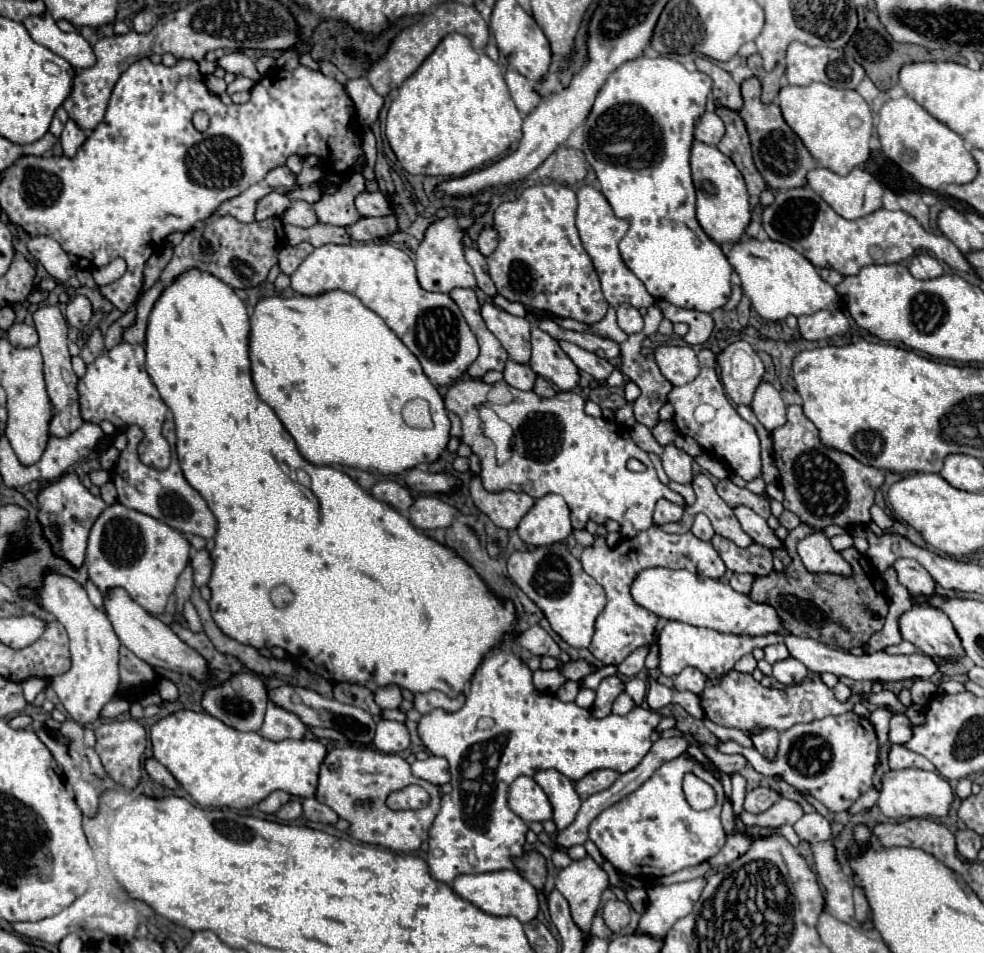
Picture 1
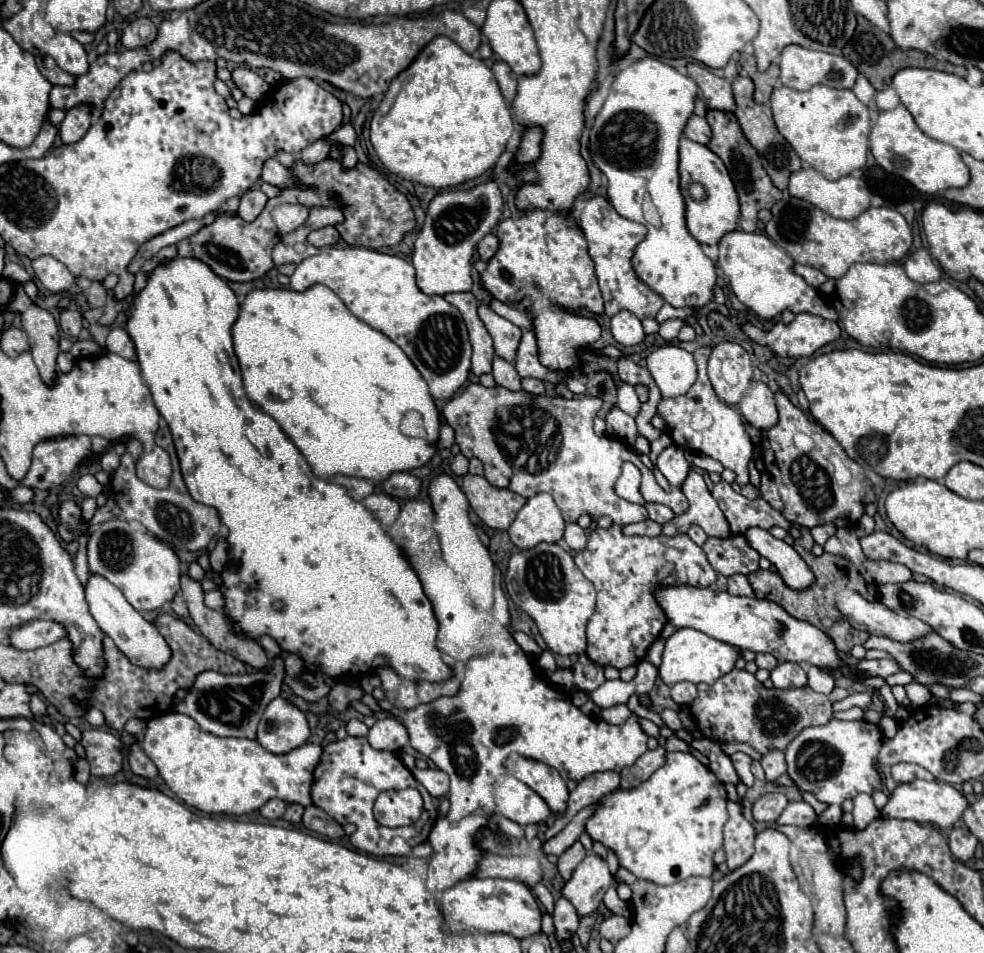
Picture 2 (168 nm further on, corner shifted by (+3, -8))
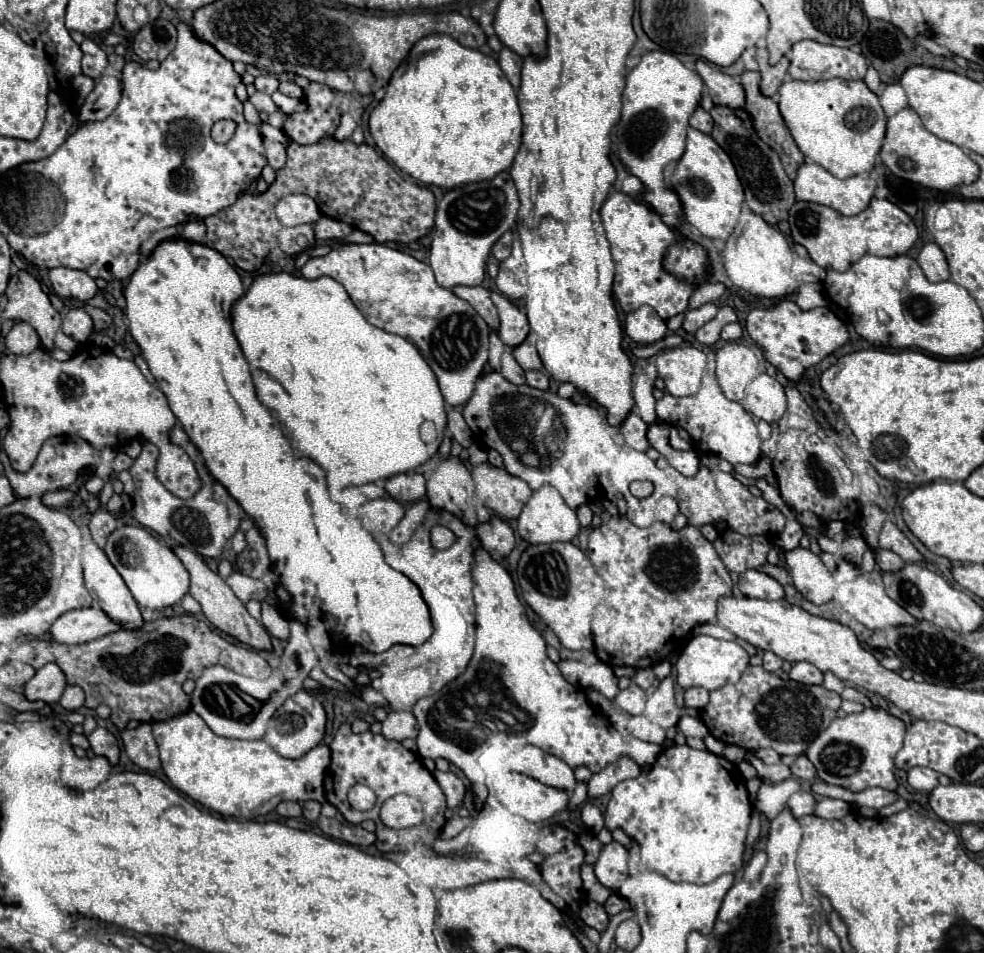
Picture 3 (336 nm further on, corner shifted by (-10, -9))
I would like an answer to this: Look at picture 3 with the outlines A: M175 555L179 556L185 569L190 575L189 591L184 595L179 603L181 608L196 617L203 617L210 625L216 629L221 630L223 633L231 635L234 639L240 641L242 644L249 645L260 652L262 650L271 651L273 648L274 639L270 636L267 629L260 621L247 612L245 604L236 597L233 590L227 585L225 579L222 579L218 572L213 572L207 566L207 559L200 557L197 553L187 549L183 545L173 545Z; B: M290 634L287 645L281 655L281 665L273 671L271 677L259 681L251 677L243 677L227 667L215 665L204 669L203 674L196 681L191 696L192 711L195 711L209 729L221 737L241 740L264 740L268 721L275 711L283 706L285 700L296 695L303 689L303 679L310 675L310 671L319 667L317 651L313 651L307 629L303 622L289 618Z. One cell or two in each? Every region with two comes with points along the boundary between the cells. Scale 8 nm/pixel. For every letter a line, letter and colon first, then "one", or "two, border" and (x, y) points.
A: two, border (188, 592), (199, 604), (201, 615)
B: one

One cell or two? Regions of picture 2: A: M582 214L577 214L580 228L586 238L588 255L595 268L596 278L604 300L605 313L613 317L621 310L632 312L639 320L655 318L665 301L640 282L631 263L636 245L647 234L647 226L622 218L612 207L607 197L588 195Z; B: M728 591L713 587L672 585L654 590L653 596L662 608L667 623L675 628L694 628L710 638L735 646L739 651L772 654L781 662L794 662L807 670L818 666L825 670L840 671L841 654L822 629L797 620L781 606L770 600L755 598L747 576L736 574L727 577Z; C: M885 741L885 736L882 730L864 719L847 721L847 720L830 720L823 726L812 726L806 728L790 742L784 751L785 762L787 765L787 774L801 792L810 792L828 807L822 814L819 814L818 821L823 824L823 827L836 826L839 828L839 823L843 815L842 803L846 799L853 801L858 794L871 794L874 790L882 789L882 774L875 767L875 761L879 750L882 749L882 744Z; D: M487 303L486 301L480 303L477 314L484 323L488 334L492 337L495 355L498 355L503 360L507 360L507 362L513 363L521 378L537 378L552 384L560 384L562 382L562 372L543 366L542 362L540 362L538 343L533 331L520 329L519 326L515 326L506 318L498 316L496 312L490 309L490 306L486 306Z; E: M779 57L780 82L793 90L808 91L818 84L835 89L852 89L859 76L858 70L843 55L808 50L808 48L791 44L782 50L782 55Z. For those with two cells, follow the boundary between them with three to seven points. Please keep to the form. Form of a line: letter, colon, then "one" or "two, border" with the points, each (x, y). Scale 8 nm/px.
A: one
B: two, border (726, 591), (732, 595), (754, 597)
C: one
D: two, border (523, 329), (518, 346), (513, 362)
E: one

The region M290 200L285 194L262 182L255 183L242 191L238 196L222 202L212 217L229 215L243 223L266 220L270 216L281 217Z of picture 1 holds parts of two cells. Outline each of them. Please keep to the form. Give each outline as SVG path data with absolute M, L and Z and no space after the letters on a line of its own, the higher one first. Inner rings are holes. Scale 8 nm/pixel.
M264 182L252 184L238 196L233 196L233 198L222 202L212 217L229 215L243 223L256 221L254 214L257 202L269 192L272 192L272 189Z
M272 189L272 192L269 192L269 194L263 196L257 202L254 218L256 218L256 221L262 221L273 215L281 217L286 207L289 206L289 198L285 194L281 194L281 192L276 192L275 189Z

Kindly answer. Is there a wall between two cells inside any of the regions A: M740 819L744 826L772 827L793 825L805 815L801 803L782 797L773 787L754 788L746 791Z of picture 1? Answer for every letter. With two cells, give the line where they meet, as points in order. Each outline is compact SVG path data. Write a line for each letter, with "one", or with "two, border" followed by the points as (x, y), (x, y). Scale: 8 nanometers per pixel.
A: two, border (781, 796), (779, 800), (761, 813), (751, 813), (744, 810)

